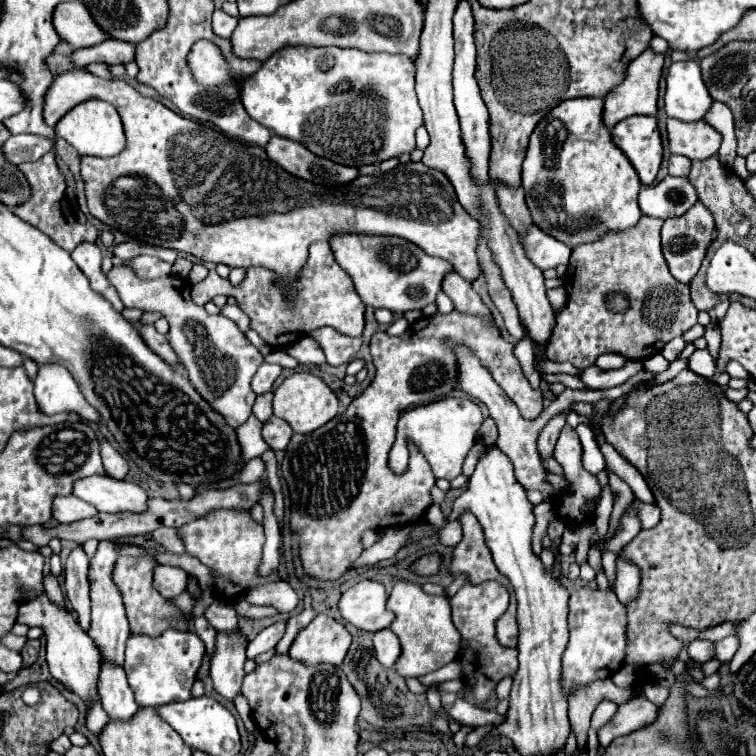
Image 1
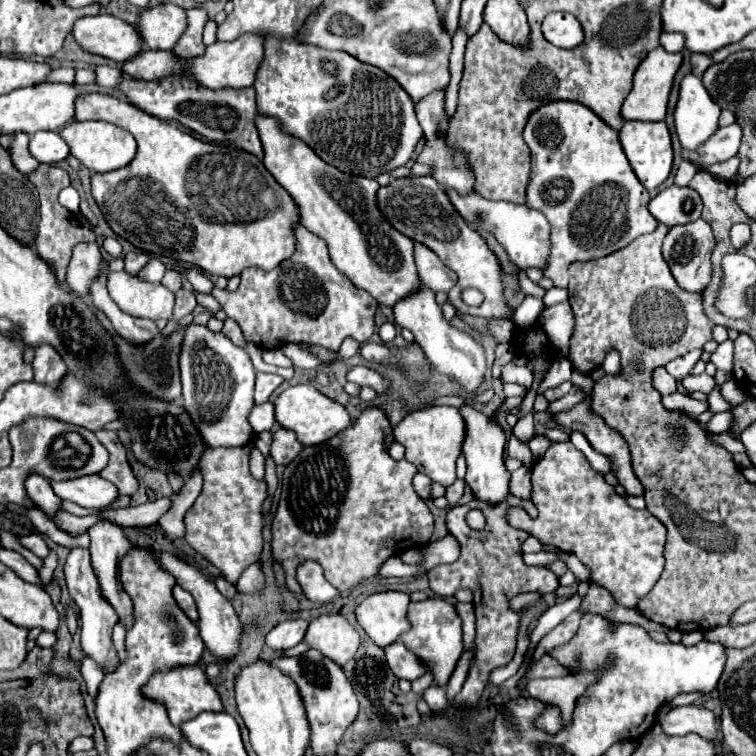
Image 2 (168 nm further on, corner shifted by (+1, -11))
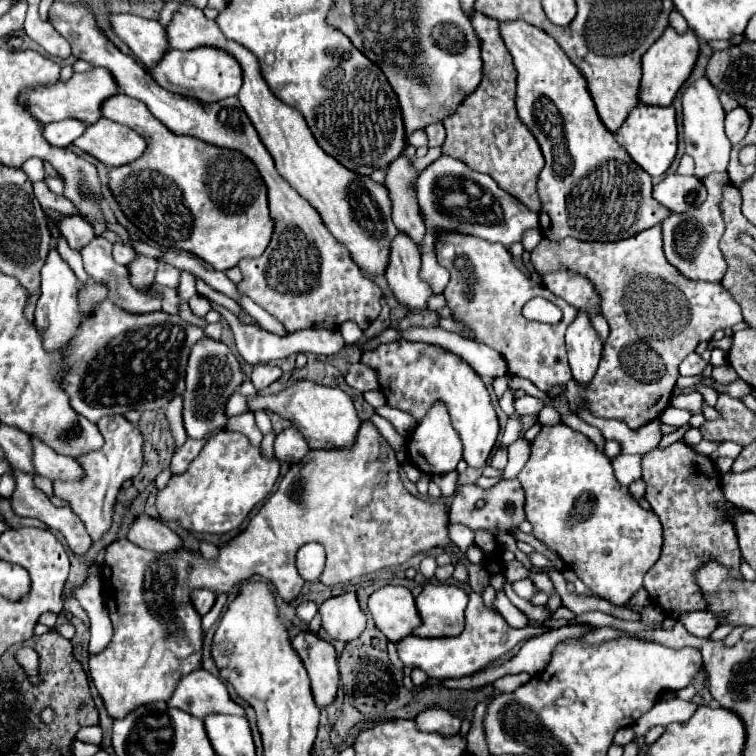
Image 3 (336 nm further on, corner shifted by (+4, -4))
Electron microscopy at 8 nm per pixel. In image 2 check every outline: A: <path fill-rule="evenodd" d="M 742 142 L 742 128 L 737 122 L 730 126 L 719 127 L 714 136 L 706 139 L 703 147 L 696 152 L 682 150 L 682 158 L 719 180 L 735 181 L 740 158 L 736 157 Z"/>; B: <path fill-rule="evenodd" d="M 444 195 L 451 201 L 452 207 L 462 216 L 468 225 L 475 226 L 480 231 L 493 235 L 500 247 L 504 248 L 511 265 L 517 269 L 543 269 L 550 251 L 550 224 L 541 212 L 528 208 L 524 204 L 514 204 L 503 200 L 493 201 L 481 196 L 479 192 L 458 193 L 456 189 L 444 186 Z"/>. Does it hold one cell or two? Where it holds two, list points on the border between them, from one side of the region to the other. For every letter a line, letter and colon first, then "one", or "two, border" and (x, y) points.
A: two, border (735, 157), (731, 156), (722, 161), (701, 166)
B: one

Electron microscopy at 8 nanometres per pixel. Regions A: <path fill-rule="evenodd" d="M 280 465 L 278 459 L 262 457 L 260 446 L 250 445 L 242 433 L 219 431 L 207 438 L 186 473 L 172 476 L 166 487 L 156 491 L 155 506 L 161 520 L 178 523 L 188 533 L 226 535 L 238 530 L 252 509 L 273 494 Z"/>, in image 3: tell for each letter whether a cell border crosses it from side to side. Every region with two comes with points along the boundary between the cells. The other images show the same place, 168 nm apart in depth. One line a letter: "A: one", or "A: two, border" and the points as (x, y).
A: one

